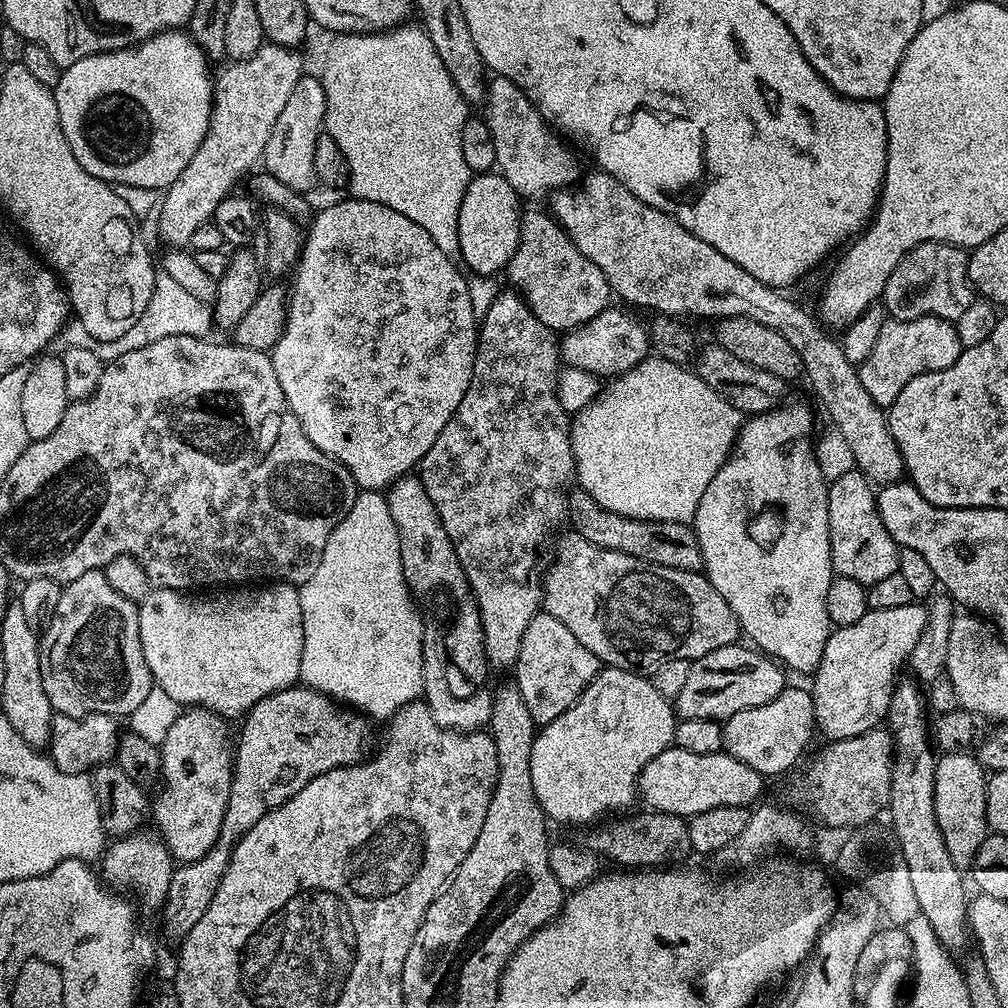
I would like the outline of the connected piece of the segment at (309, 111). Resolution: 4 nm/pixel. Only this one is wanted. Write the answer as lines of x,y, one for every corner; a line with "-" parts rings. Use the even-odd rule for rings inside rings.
305,74
290,90
290,98
278,114
278,122
274,122
274,130
270,130
270,142
266,142
266,150
262,157
263,171
274,174
278,182
286,182
301,194
307,193
311,184
317,183
314,174
314,142
325,131
324,111
326,110
326,96
323,79
319,75

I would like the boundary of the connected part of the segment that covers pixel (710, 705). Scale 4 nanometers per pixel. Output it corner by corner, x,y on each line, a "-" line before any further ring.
727,644
692,661
690,675
682,685
681,692
674,697
674,707
679,719
710,718
723,722
738,714
738,710
766,706
766,702
782,694
786,687
785,669
771,656
764,655
752,646
743,648
742,644

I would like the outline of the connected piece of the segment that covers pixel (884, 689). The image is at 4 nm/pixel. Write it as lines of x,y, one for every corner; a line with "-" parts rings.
913,602
906,606
894,606
890,610
874,610
869,608
854,626
842,626
829,631
826,650
822,650
822,662
818,662
811,677
810,691
814,702
817,729
828,735
829,741
854,738
877,727
887,717
892,696
896,693
898,677
896,668
905,667
911,657
914,644
926,630
927,607
923,603

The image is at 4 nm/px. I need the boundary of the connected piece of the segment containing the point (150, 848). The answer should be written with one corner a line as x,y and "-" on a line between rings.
148,831
130,832
113,839
99,857
98,865
100,864
99,871
103,879
113,889
124,894
133,892
134,895
140,896
141,909
144,907
148,912
159,913
168,898
174,861
170,850
159,835
155,831

